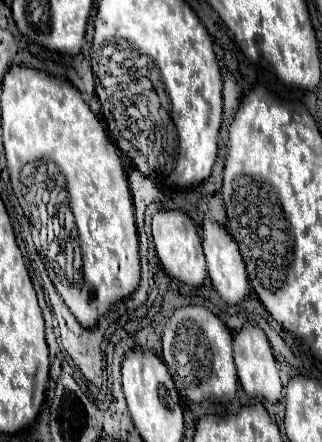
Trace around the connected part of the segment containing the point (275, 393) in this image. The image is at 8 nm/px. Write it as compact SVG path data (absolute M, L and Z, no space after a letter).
M247 324L239 332L235 332L233 348L235 348L237 376L239 376L243 390L247 392L247 396L261 396L269 402L277 402L281 398L283 386L279 380L279 370L277 370L277 362L273 356L273 348L271 348L265 332L255 324Z

